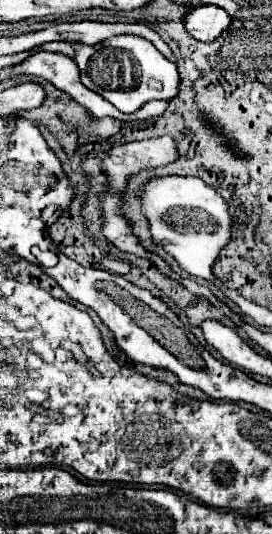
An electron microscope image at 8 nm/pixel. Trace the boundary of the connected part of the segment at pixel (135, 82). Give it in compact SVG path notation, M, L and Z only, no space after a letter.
M116 36L96 46L70 44L70 42L48 42L26 54L18 54L16 58L24 60L42 50L58 52L58 54L72 58L80 68L82 84L98 92L102 98L106 98L110 104L114 104L124 114L132 114L140 110L150 100L170 100L178 94L178 86L180 86L178 66L170 62L168 58L164 58L148 40L138 38L138 36Z

